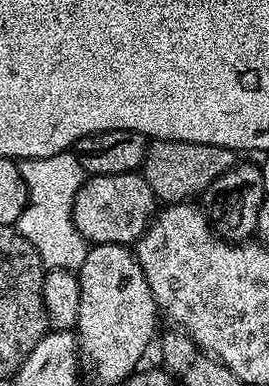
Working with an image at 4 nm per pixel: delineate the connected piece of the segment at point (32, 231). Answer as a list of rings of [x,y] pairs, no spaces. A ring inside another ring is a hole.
[[[73,152],[44,156],[43,158],[24,158],[18,162],[18,171],[26,185],[24,212],[20,212],[16,229],[40,256],[46,270],[78,271],[88,256],[90,246],[76,228],[72,220],[72,208],[76,192],[87,180],[87,172]]]

